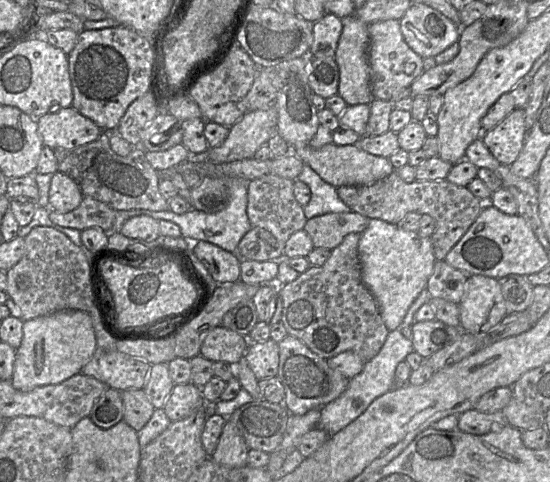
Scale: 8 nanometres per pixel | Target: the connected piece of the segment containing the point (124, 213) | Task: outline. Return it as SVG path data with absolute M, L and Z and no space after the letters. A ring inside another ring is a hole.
M225 176L221 178L228 189L228 204L226 207L216 213L205 213L191 208L184 214L176 214L171 210L152 211L145 209L118 210L112 229L105 231L108 238L110 235L120 232L123 224L134 216L146 215L157 220L167 220L177 224L180 227L182 237L191 239L191 241L207 241L220 248L233 252L237 249L240 240L253 227L247 215L248 205L248 180L239 177Z

